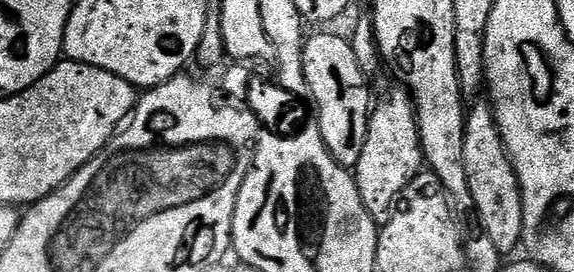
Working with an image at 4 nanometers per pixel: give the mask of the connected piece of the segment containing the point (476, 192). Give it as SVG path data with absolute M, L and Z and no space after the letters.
M487 101L480 102L473 110L471 107L467 111L462 156L466 164L466 184L470 184L470 196L476 209L475 217L501 256L512 256L508 254L514 253L519 248L520 241L526 237L522 192L518 176L500 138L496 117Z

